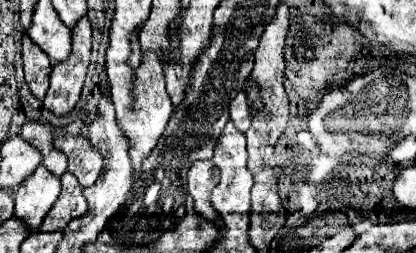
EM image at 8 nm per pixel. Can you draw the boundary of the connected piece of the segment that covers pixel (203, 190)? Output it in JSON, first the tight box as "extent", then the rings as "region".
{"extent":[188,160,218,220],"region":[[[212,160],[194,162],[188,170],[188,192],[194,198],[194,210],[206,218],[216,220],[218,212],[210,204],[210,190],[216,186],[216,168]]]}

